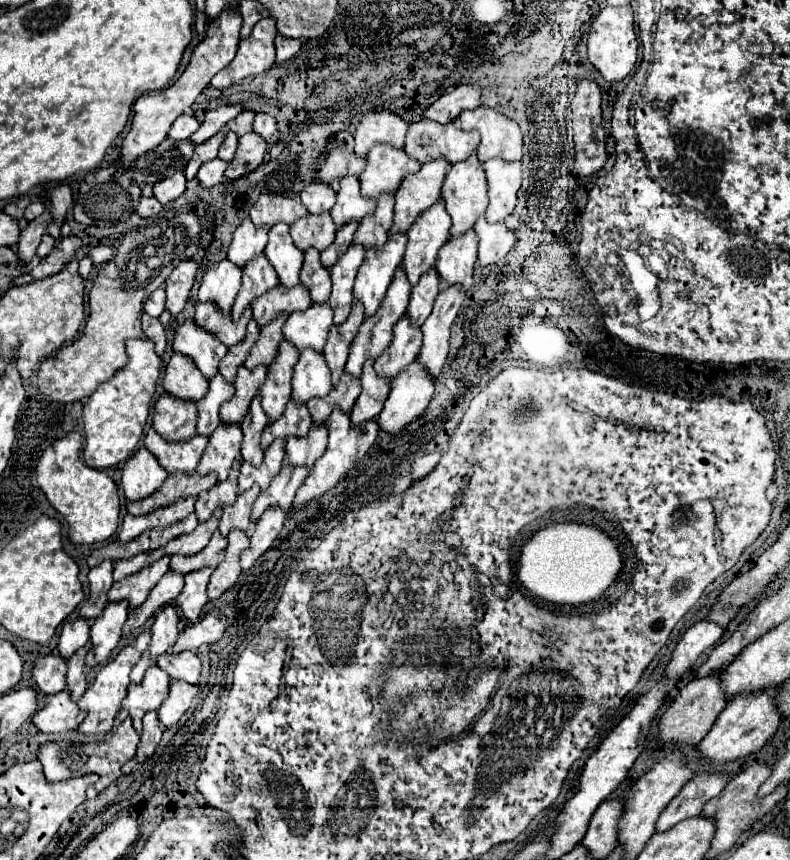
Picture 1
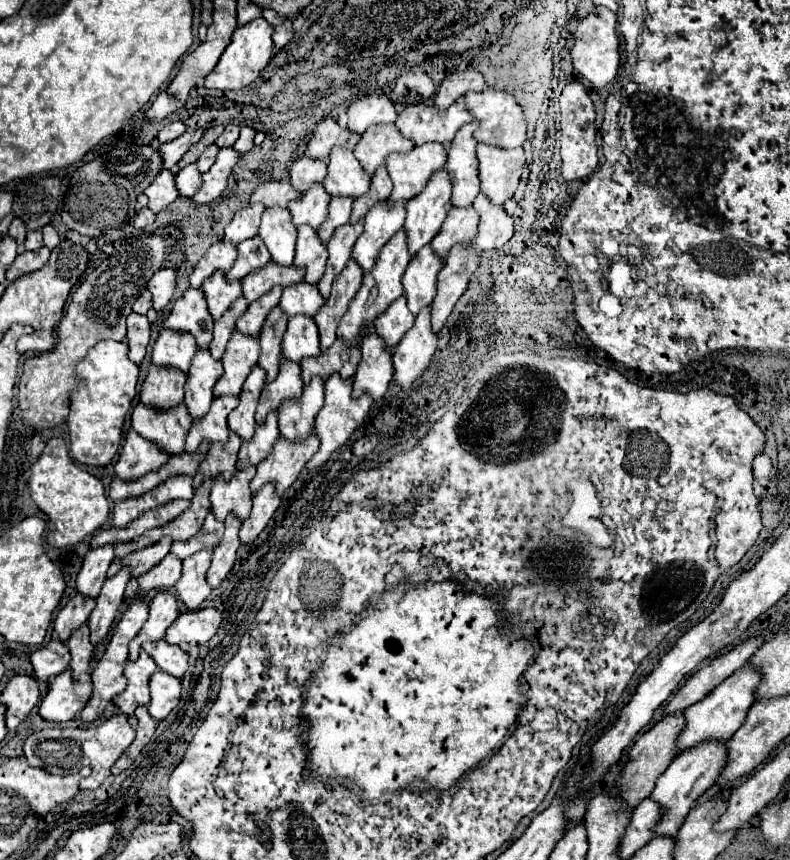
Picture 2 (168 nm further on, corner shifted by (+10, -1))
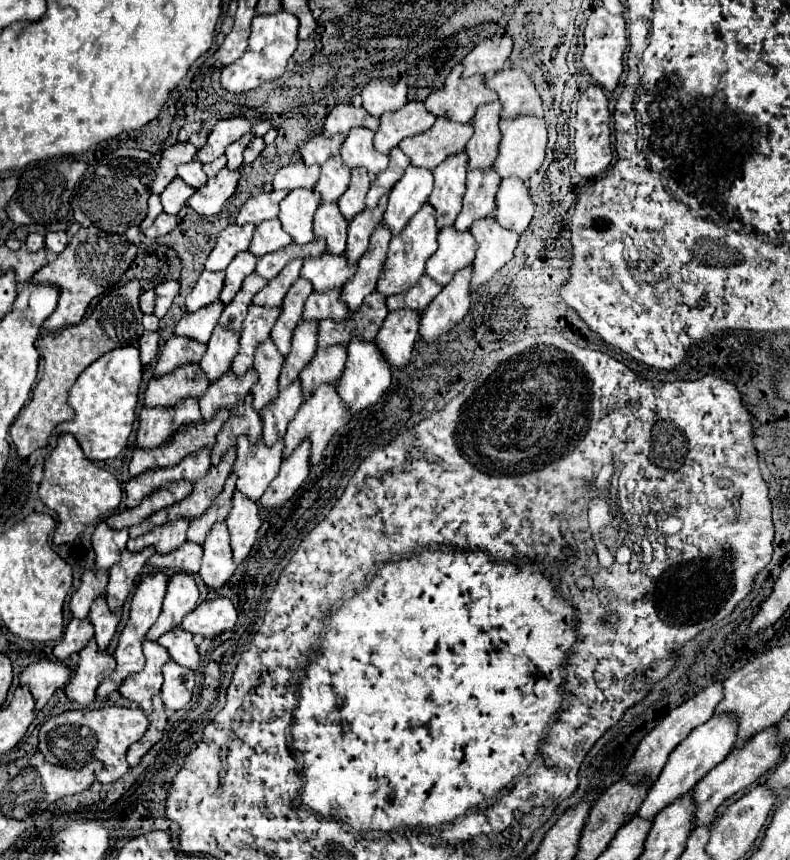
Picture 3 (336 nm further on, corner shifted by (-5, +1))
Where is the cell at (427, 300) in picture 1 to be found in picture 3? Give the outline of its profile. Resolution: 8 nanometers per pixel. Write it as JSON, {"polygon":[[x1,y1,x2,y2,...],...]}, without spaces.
{"polygon":[[445,227,437,237,437,251,427,259,425,273,445,287,457,271,471,265,475,259,477,243,469,231,459,233,453,227]]}

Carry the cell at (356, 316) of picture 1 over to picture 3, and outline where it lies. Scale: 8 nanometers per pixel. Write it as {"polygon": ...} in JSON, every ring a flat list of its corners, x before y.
{"polygon":[[379,225,375,229,375,233,371,235,371,243,369,243,367,253,357,263,355,275,345,283,345,287,341,291,341,301,347,305,347,309,349,309,351,315,361,307,363,299,369,293,375,291,377,277,381,273,381,267,383,267,383,261,385,261,385,255,387,255,389,241,391,241,389,229,383,227,383,225]]}

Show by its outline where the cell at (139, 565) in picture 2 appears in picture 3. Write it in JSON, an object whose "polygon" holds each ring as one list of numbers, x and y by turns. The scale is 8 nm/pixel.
{"polygon":[[185,519,177,521,177,523,165,523,163,527,153,529,151,533,137,537,137,539,129,539,127,541,127,549,131,553,139,553,143,551,143,547,155,547,155,551,159,555,163,553,171,553,175,549,179,549,179,545,183,545,187,541,187,527,189,523]]}

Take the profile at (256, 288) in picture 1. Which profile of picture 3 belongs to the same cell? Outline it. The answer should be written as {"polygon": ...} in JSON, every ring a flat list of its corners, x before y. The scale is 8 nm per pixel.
{"polygon":[[271,219,271,221,261,223,255,229,249,251,255,257,263,257,263,255,267,255,271,251,277,251,279,247,287,247,289,243,291,243,291,237,281,229,279,219]]}

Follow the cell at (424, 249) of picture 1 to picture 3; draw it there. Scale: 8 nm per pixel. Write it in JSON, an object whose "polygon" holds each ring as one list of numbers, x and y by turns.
{"polygon":[[457,153,447,157,435,171,435,189,429,195,429,203,435,209,437,229,451,227,461,211,461,197,465,193,467,155]]}

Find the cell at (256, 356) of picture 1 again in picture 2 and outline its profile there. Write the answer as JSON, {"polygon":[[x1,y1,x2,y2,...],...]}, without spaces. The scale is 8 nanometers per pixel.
{"polygon":[[276,285,274,289,270,289,268,293,264,293,258,301,252,301,248,305,248,309,238,317,236,329,240,329,242,333,248,333,248,335,258,335,260,329,262,329,262,323,264,323,266,315,272,309,272,305,278,305,280,293,282,293,282,287]]}

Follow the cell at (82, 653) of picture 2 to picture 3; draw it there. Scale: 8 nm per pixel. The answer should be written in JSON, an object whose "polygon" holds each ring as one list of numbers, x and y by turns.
{"polygon":[[95,599,95,603,91,605,91,613,89,613,89,621,93,623,95,629,95,643,99,647,99,651,105,651,117,631,117,623,119,617,113,615,105,603,105,599]]}

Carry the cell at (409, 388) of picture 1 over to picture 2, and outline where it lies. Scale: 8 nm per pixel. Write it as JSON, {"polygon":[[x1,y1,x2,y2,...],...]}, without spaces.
{"polygon":[[428,305,420,309,414,327,394,347,394,381,400,387,410,389,414,381,424,373,436,351,436,341,438,337,432,331]]}

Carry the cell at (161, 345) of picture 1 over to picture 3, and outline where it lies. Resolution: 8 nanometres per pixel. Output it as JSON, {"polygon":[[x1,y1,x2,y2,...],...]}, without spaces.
{"polygon":[[145,331,139,339,139,351,141,351,141,363,149,365,157,357,159,349,159,333,157,331]]}

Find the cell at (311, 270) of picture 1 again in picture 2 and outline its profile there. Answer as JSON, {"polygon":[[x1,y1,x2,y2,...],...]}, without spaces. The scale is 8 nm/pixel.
{"polygon":[[310,225,298,227,298,241,296,241,296,259,298,267,306,269,306,281,316,285,326,269,328,251,326,245,320,241,318,233]]}

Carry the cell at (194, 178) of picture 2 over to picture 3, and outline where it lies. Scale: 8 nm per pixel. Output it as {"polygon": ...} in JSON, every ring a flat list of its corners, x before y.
{"polygon":[[191,161,191,163,185,163,177,169,177,175,193,189,199,189,203,183,207,183,207,175,203,171,203,165,199,161]]}

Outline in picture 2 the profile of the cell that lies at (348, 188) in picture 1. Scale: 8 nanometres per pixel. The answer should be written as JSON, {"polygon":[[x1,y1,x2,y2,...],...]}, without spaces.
{"polygon":[[334,147,328,157,328,175,324,179,324,187,332,197,350,195,360,197,370,187,370,175,362,169,360,161,354,157,350,149]]}

